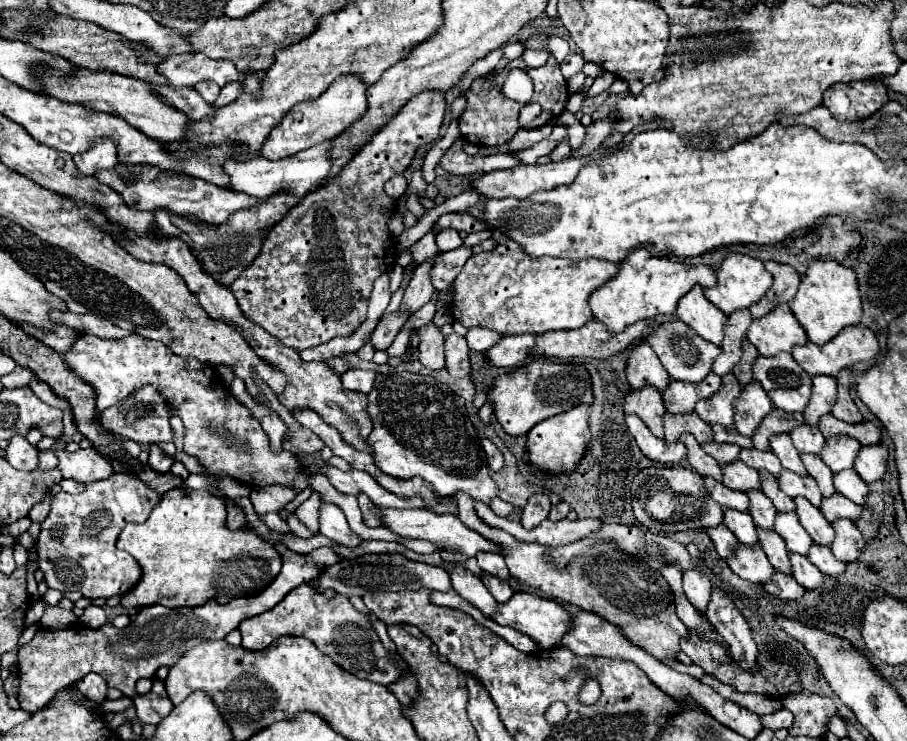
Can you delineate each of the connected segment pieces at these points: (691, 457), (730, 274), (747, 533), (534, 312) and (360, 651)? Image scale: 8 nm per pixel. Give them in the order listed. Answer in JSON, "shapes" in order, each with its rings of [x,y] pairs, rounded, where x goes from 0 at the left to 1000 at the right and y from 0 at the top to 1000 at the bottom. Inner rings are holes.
{"shapes":[[[[754,586],[750,588],[750,596],[754,596],[754,602],[759,605],[759,623],[763,626],[763,632],[772,640],[772,642],[785,642],[787,648],[796,648],[796,632],[792,629],[789,621],[785,621],[785,615],[781,615],[774,602],[767,596],[767,591],[763,591],[763,586]]],[[[805,343],[792,362],[792,386],[778,389],[776,397],[789,416],[794,416],[803,426],[811,418],[827,416],[829,410],[838,408],[838,402],[847,394],[849,386],[851,386],[851,370],[842,362],[840,351],[818,345],[818,343]]],[[[798,688],[798,691],[800,691],[798,707],[803,710],[803,715],[809,718],[814,731],[820,737],[834,737],[836,718],[834,718],[834,707],[831,707],[829,696],[820,694],[820,691],[811,691],[811,688]]],[[[558,324],[540,340],[520,343],[501,378],[501,405],[496,418],[514,443],[538,440],[551,451],[595,451],[615,443],[639,443],[653,432],[648,402],[684,364],[684,354],[648,348],[631,354],[626,348],[589,348],[567,324]],[[562,348],[562,351],[558,351]],[[573,348],[573,362],[569,356]],[[584,367],[584,372],[582,372]]],[[[340,788],[329,791],[322,796],[311,812],[307,812],[300,823],[289,826],[287,831],[271,834],[262,850],[267,853],[267,872],[273,877],[289,877],[298,872],[309,858],[333,858],[344,864],[351,877],[362,883],[373,899],[384,904],[386,910],[393,910],[401,918],[421,923],[426,918],[441,918],[445,910],[452,907],[452,899],[445,888],[439,883],[428,880],[415,850],[410,848],[410,839],[404,829],[395,826],[381,804],[370,802],[368,807],[359,807],[357,802],[344,799]]]]}

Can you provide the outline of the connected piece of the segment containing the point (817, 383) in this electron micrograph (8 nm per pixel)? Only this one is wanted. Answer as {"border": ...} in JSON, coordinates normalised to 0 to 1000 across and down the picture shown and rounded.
{"border":[[[897,507],[895,510],[895,534],[893,545],[886,553],[886,567],[891,575],[902,575],[904,564],[917,556],[917,548],[922,543],[922,510],[913,507]]]}

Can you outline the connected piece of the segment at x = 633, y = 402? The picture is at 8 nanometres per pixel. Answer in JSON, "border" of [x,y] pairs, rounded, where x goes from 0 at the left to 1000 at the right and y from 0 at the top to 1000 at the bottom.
{"border":[[[710,521],[710,526],[699,526],[688,540],[688,556],[701,559],[723,591],[732,591],[730,564],[734,559],[730,532],[721,521]]]}

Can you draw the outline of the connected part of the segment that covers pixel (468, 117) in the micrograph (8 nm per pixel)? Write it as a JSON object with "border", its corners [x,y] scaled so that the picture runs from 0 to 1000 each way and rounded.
{"border":[[[556,94],[553,100],[549,100],[545,108],[525,108],[525,111],[520,111],[520,116],[512,124],[512,130],[514,130],[514,135],[516,135],[516,143],[514,143],[514,148],[509,151],[509,157],[507,157],[507,178],[509,178],[509,186],[512,186],[514,192],[523,194],[523,197],[553,197],[553,194],[560,194],[560,192],[564,189],[564,184],[569,181],[569,175],[573,173],[573,167],[571,167],[571,151],[573,151],[576,140],[564,138],[564,135],[560,135],[560,132],[556,132],[556,130],[551,127],[551,119],[553,119],[553,113],[556,113],[556,100],[558,100],[558,94]]]}

